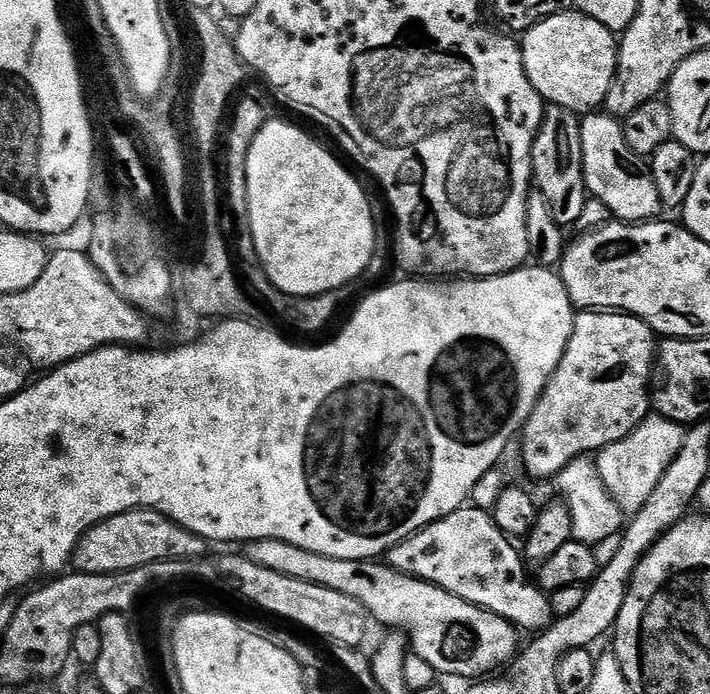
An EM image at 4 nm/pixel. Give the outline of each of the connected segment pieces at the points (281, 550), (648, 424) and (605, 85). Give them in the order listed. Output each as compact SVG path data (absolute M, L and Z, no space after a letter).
M253 540L247 548L250 562L274 570L274 574L286 574L286 578L326 586L338 590L338 594L346 594L346 598L354 598L354 602L362 602L375 623L377 620L385 624L385 629L405 633L411 651L426 658L437 674L444 675L445 672L448 676L484 678L489 675L487 672L502 667L517 655L518 629L509 620L490 610L482 610L430 582L396 572L387 562L326 558L326 554L314 554L281 540Z
M650 414L626 438L595 453L598 474L610 498L614 498L614 502L625 514L633 514L646 506L650 494L654 494L654 486L662 482L666 470L670 470L670 462L674 462L678 450L682 450L685 431L685 425L677 424L675 420Z
M559 12L523 33L520 53L526 78L549 105L577 114L592 114L603 105L616 73L617 33L585 12Z

